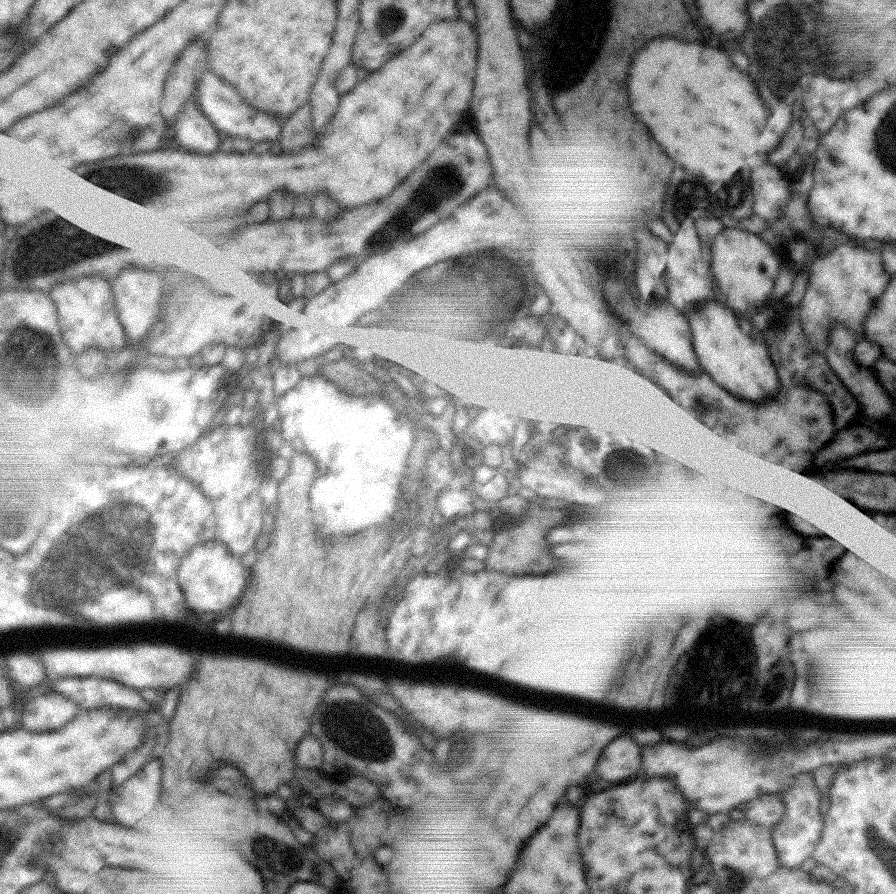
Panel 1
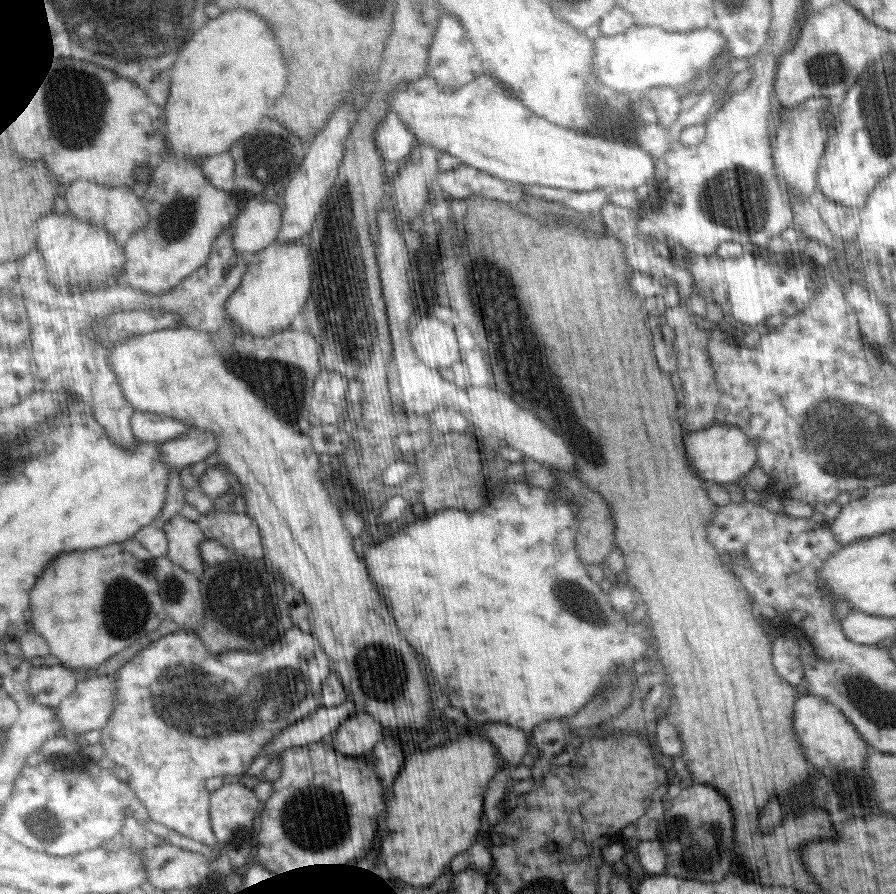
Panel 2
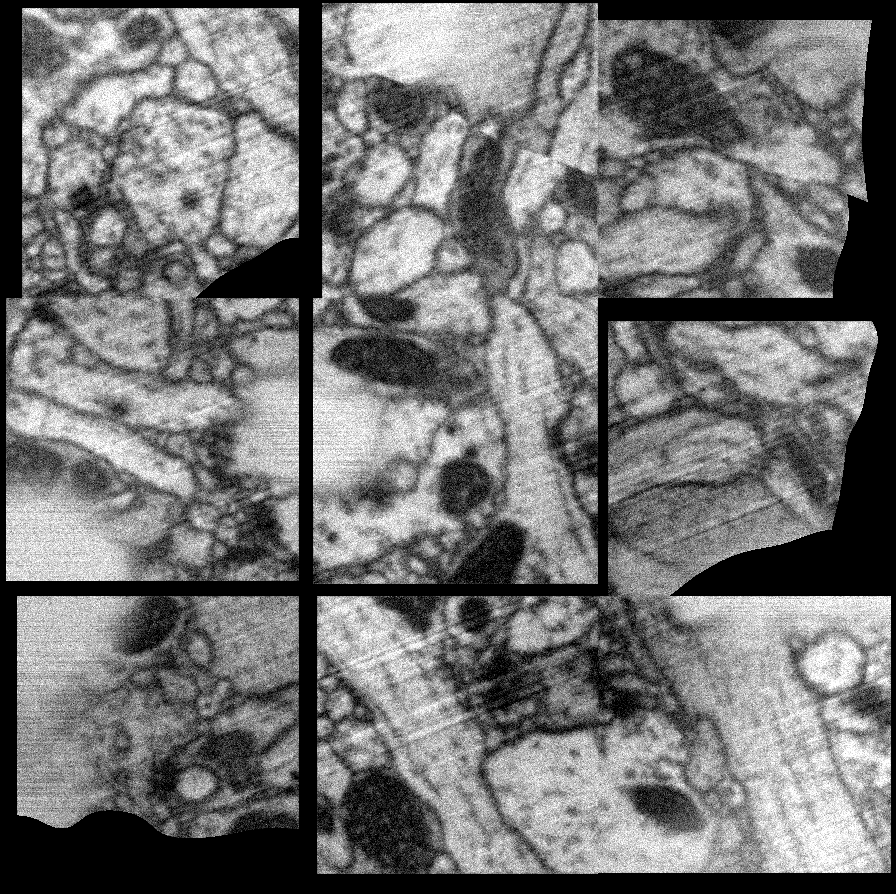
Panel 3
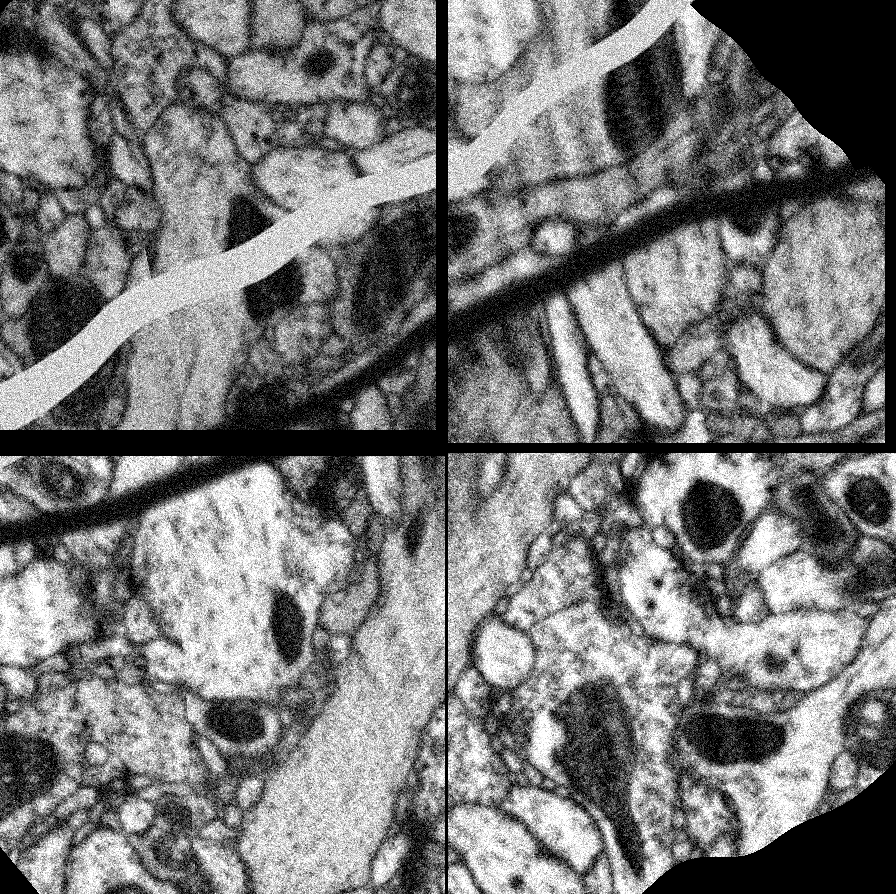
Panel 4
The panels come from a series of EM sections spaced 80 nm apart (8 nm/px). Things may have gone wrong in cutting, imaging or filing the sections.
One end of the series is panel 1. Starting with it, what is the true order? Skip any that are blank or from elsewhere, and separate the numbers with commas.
1, 3, 4, 2

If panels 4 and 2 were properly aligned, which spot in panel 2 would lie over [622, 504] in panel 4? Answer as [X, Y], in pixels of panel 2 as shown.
[677, 264]

